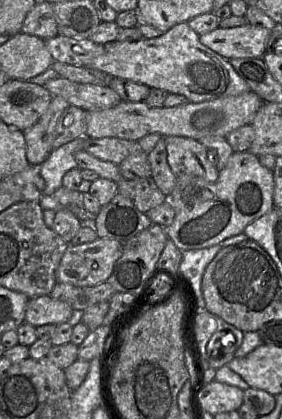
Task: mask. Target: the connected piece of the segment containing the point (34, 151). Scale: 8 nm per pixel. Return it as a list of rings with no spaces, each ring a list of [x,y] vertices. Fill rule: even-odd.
[[[54,96],[46,112],[31,127],[23,131],[26,158],[30,165],[40,165],[52,151],[57,122],[70,104],[61,96]]]

